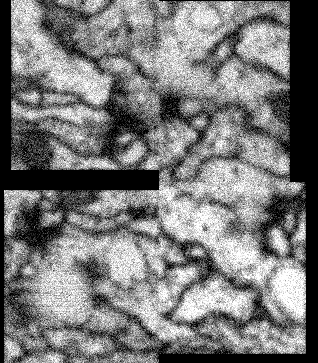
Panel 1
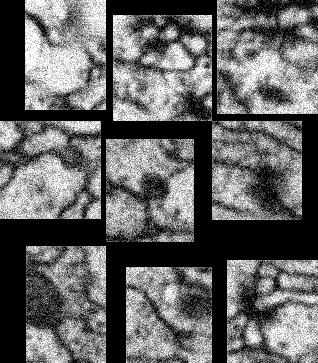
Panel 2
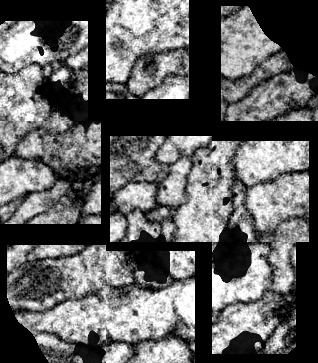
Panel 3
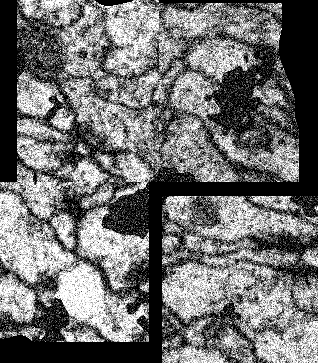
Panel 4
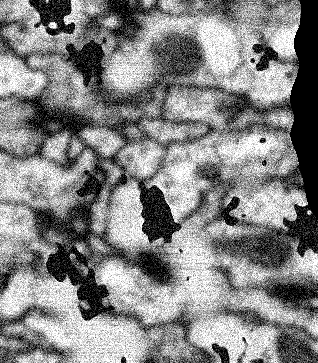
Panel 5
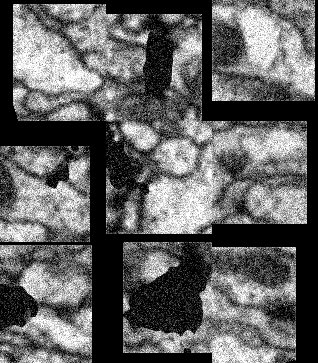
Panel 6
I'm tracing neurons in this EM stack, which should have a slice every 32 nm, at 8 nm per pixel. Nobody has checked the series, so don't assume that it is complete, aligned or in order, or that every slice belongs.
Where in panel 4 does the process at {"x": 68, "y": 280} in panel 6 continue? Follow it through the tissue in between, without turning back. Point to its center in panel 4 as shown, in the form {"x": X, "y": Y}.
{"x": 4, "y": 298}

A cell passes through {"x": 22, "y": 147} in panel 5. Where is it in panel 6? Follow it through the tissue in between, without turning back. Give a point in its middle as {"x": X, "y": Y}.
{"x": 38, "y": 164}

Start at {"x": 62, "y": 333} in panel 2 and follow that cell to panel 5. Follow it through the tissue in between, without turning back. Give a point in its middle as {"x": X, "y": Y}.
{"x": 111, "y": 95}

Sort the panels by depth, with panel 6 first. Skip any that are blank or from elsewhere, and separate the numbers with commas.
6, 5, 1, 3, 4, 2

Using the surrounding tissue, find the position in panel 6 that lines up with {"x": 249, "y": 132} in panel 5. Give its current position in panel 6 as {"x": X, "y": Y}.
{"x": 275, "y": 129}

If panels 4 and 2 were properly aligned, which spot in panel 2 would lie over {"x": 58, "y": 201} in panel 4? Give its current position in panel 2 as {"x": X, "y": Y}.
{"x": 181, "y": 105}

